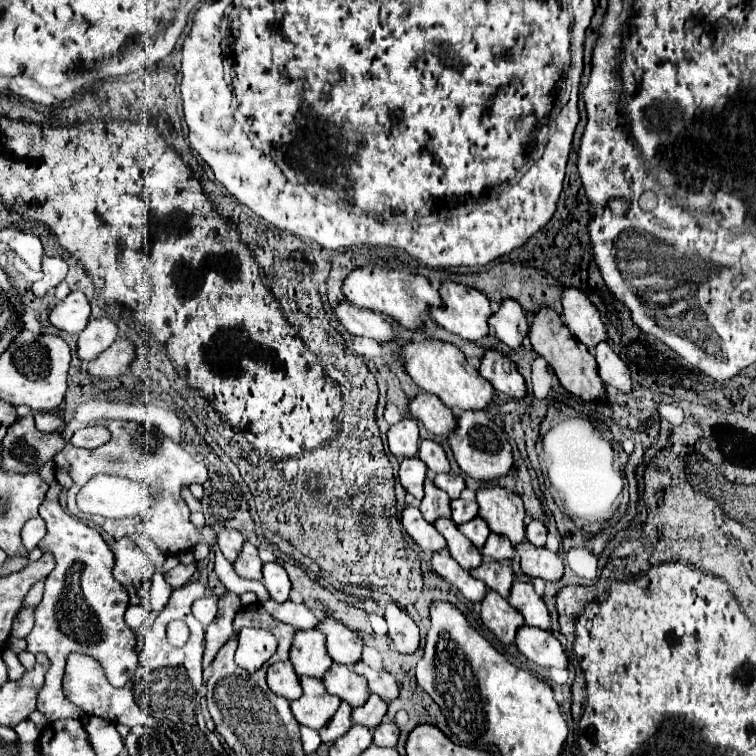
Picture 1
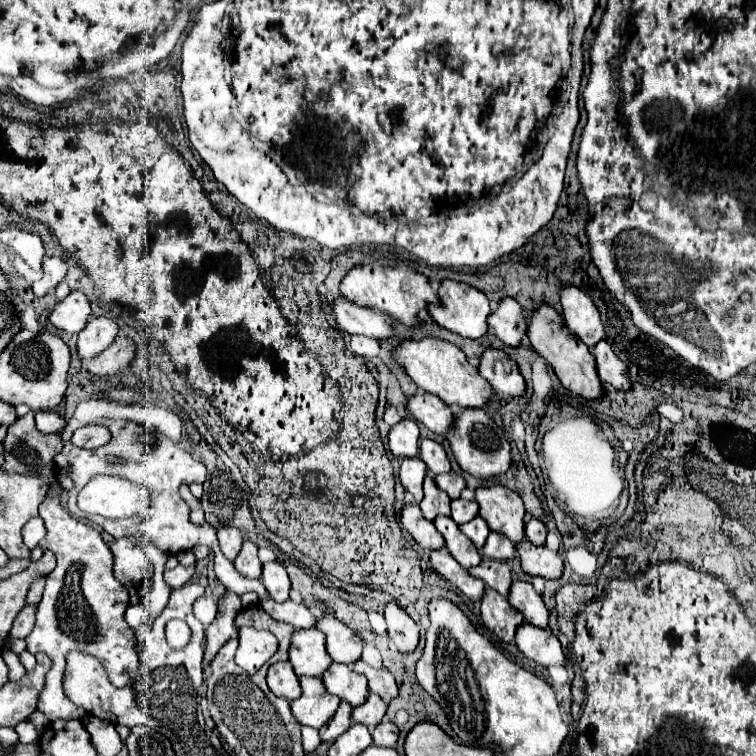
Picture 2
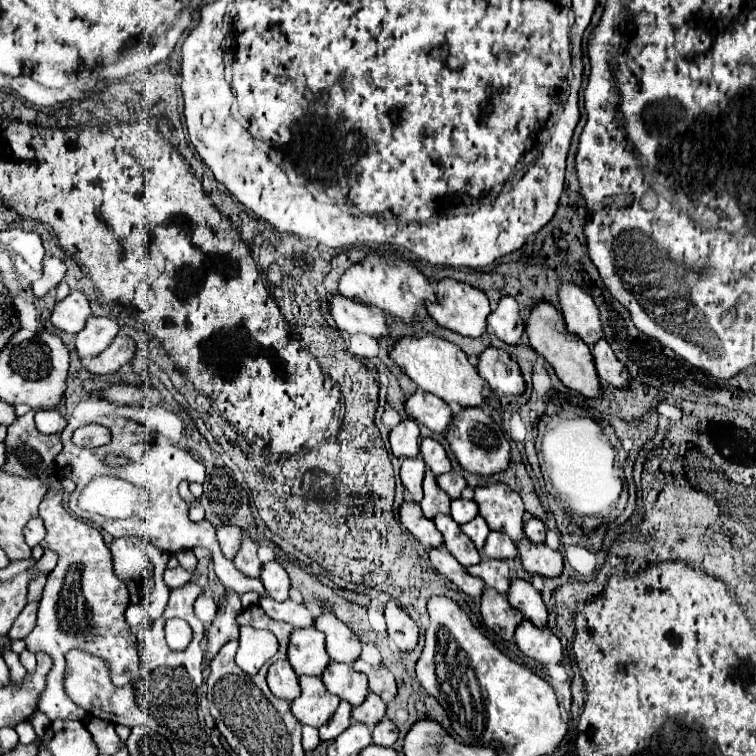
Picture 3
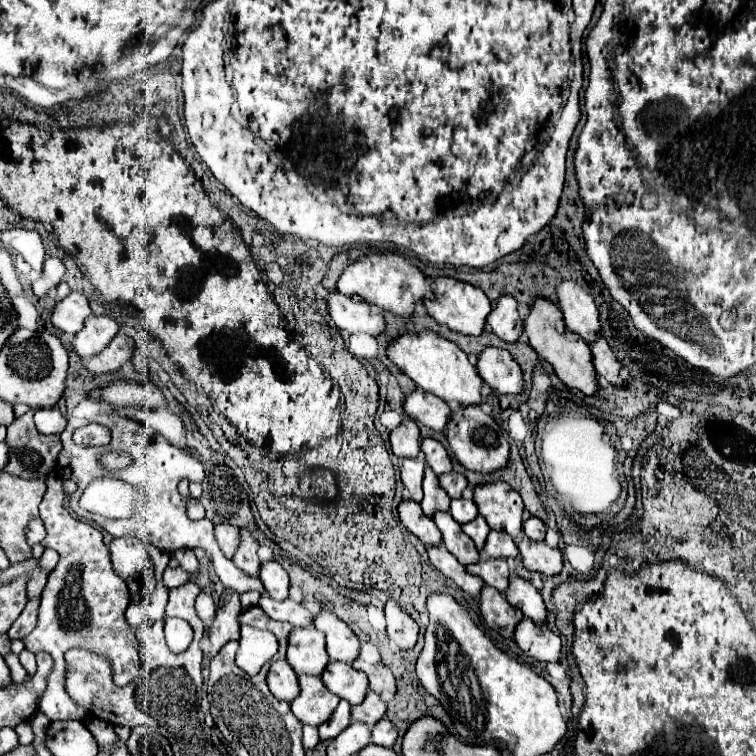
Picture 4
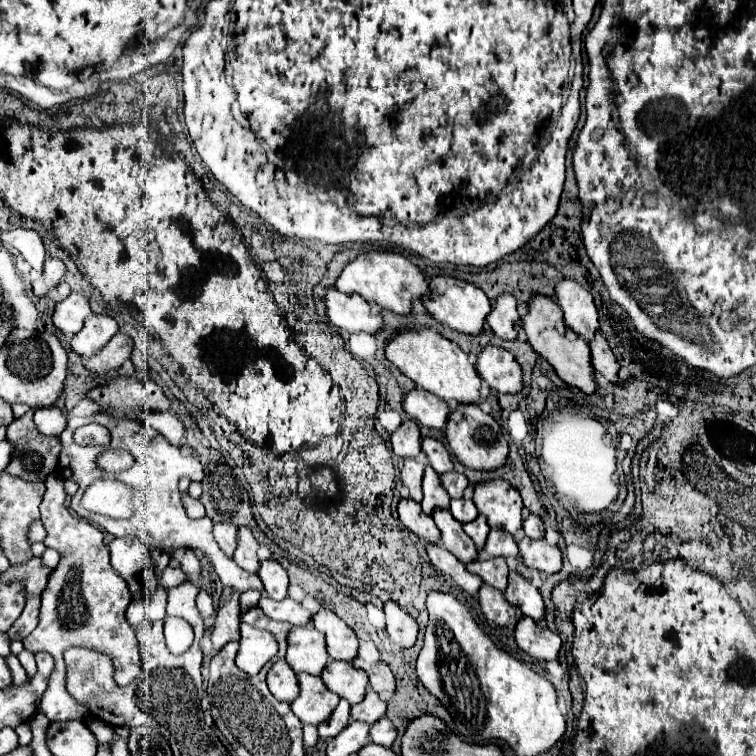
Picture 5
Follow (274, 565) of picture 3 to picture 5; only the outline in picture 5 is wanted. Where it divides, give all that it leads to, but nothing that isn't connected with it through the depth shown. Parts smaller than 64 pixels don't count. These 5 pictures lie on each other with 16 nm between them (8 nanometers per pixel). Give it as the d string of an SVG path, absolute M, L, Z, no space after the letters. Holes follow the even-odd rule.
M266 560L260 564L258 572L266 594L274 600L284 600L288 596L288 574L276 560Z

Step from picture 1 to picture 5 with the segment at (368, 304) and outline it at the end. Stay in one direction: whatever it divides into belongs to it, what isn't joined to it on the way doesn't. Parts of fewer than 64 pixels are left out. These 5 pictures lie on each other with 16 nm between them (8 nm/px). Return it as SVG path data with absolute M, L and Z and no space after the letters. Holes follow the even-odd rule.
M368 252L352 260L340 274L336 288L344 294L360 294L366 302L376 302L380 308L400 316L412 312L412 302L430 296L428 278L402 254L396 252Z

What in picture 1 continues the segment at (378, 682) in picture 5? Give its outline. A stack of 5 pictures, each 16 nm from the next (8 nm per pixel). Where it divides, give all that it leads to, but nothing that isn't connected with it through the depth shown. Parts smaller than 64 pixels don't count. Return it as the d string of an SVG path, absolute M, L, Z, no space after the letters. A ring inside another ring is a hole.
M364 662L356 664L354 670L368 680L370 692L372 692L372 694L378 694L386 704L390 704L392 700L398 698L400 692L398 692L398 684L396 684L396 680L394 680L392 674L388 674L388 672L374 672L374 670L368 668Z

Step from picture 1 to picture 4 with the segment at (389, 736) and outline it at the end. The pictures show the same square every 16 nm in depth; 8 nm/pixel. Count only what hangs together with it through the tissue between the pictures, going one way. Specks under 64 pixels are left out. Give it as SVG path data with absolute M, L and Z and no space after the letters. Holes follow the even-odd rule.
M382 718L372 728L372 742L378 746L392 746L396 742L396 738L398 738L398 730L388 718Z

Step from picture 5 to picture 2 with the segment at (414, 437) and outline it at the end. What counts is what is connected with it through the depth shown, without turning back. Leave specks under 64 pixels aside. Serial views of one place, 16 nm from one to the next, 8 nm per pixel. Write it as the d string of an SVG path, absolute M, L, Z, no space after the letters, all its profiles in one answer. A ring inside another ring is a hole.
M402 418L388 432L388 446L396 458L412 458L418 456L420 434L414 418Z

